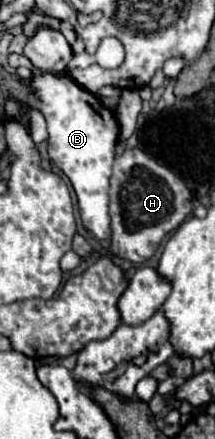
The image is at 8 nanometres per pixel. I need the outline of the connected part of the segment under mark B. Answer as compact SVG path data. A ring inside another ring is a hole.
M87 52L77 54L69 64L65 74L35 74L29 68L17 68L17 76L25 78L29 82L29 88L39 98L39 110L43 112L47 120L49 130L49 158L55 166L59 166L65 176L71 180L77 202L79 202L79 214L83 220L83 226L99 240L111 238L111 218L107 214L109 210L109 178L111 178L111 166L115 158L115 144L119 138L119 124L113 110L103 108L103 118L93 110L91 104L99 104L99 100L83 90L69 74L73 68L81 68L83 64L93 64L95 58Z

